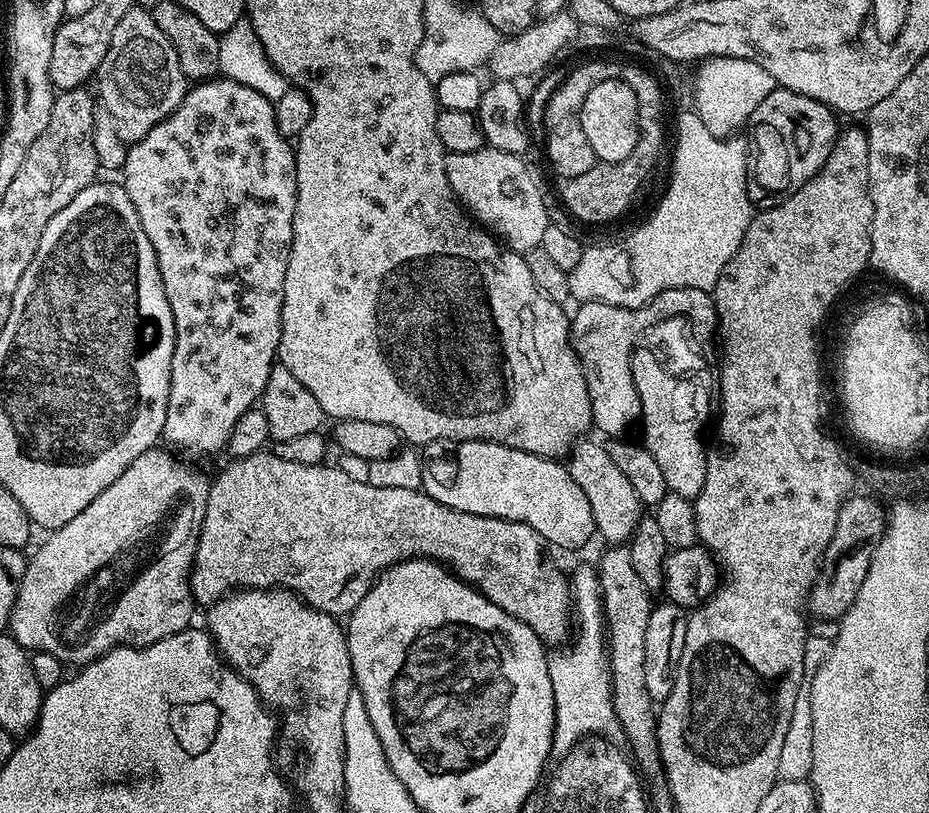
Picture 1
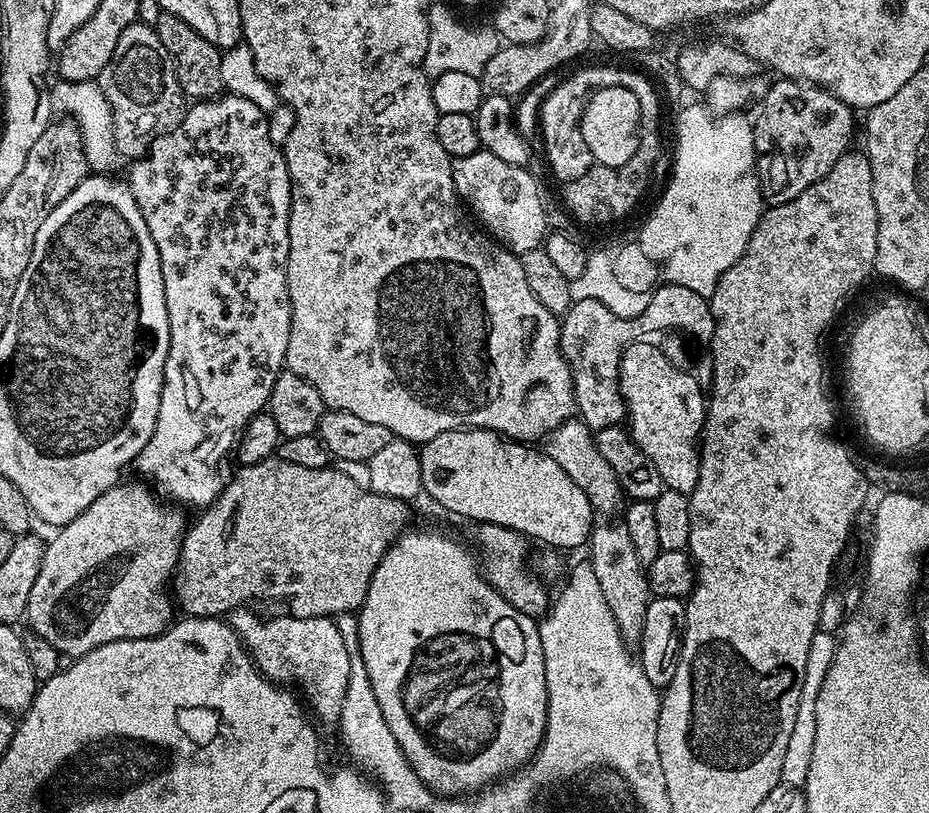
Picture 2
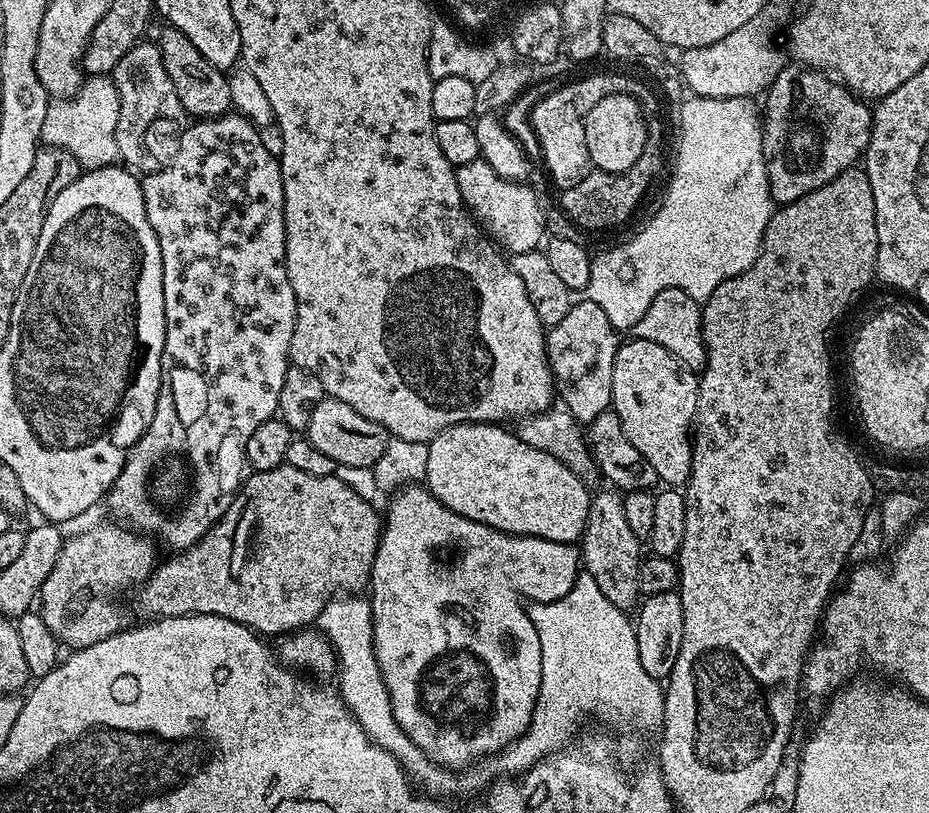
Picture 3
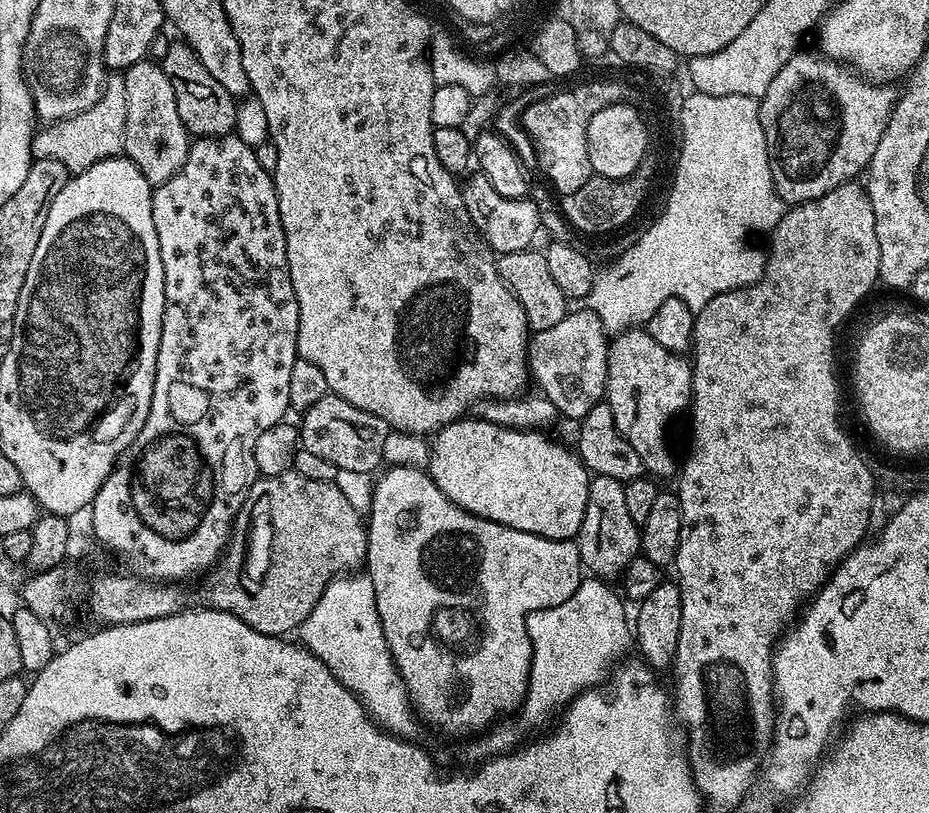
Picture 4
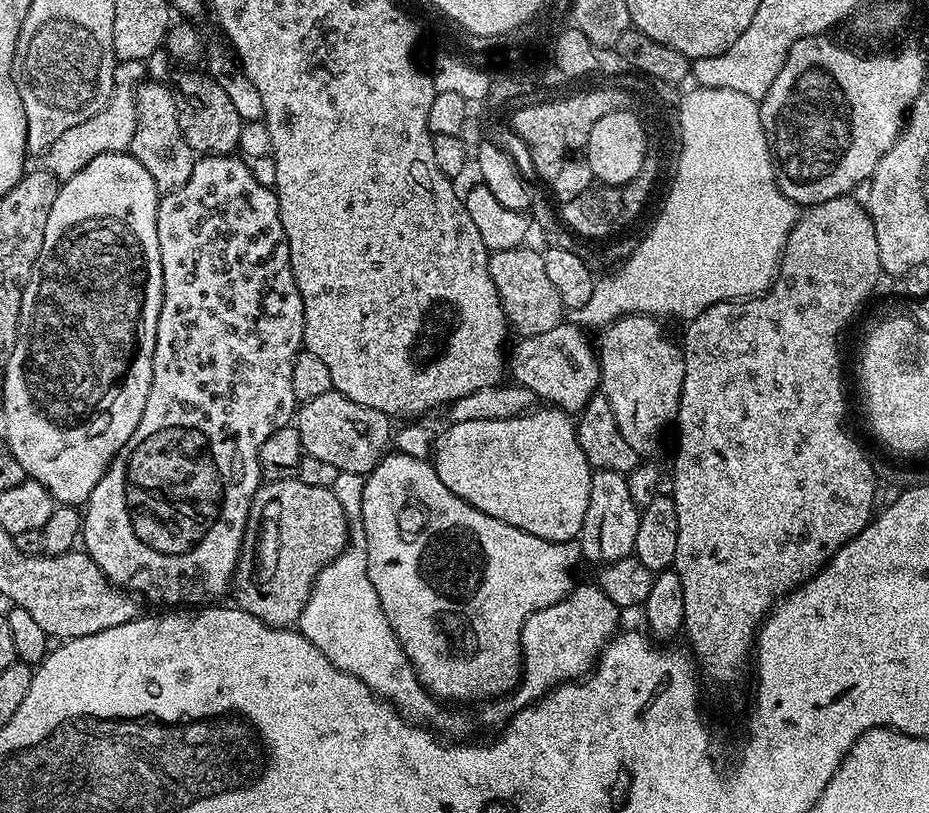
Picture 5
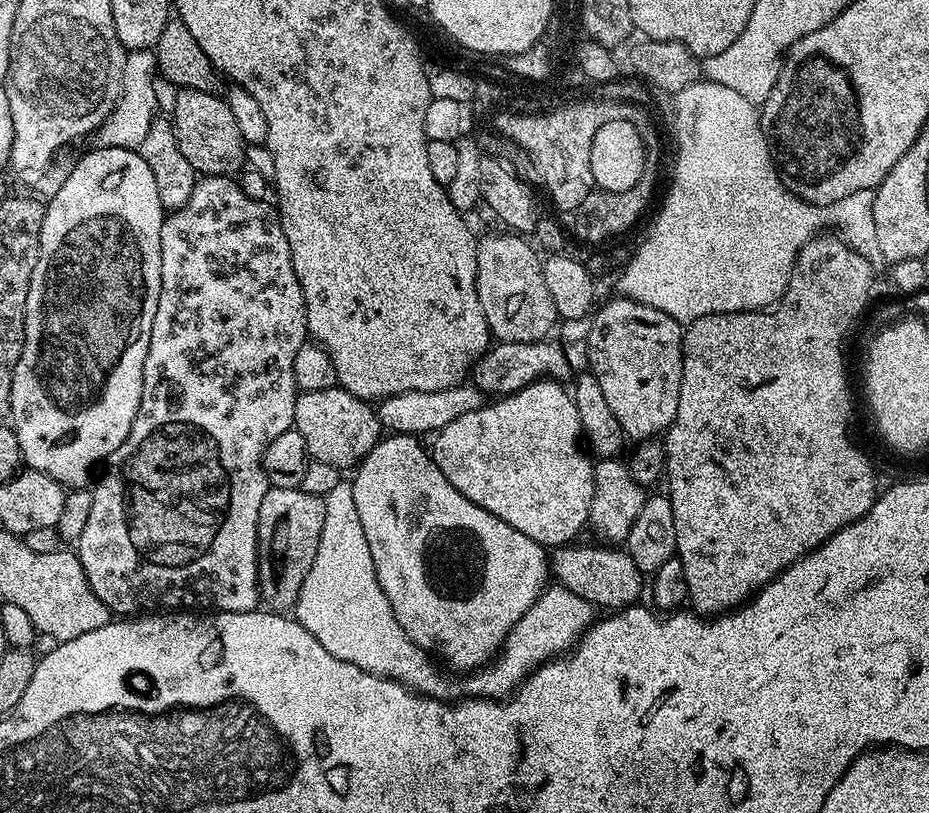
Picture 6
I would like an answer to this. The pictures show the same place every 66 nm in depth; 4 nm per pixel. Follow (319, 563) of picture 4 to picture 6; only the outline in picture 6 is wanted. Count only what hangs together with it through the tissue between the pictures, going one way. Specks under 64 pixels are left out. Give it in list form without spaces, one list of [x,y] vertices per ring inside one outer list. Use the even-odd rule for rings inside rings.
[[[269,487],[266,498],[262,498],[258,518],[258,556],[260,594],[271,611],[284,614],[295,609],[302,582],[306,582],[306,574],[310,574],[310,566],[314,566],[323,529],[324,502],[321,497],[306,494],[300,487]]]

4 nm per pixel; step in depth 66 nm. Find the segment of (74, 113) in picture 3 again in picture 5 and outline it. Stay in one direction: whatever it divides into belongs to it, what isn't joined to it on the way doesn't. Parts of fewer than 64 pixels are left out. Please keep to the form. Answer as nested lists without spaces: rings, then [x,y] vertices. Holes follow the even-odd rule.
[[[140,60],[119,61],[114,72],[111,98],[106,107],[93,118],[88,118],[84,122],[72,126],[61,137],[56,138],[41,155],[41,167],[63,182],[104,153],[127,151],[132,142],[137,122],[136,89],[145,79],[146,68],[147,65]]]

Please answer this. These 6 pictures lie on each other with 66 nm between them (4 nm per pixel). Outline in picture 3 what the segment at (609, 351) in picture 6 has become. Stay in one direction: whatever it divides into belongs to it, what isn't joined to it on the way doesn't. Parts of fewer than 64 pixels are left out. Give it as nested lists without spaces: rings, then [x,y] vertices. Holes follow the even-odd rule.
[[[625,339],[614,358],[611,411],[618,414],[626,438],[654,466],[661,485],[676,490],[687,485],[692,465],[692,433],[698,410],[697,373],[653,340]]]

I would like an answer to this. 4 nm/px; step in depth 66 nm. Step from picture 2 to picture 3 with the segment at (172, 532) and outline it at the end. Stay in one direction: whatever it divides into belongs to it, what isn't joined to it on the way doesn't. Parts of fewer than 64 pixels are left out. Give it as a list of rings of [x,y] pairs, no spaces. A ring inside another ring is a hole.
[[[112,523],[88,528],[77,536],[69,535],[58,554],[58,562],[54,562],[54,570],[46,574],[46,582],[40,587],[40,616],[61,645],[68,647],[69,644],[72,650],[94,646],[94,642],[102,642],[102,638],[110,638],[121,631],[126,621],[116,599],[131,584],[139,585],[147,580],[158,564],[157,545],[152,545],[147,535]]]

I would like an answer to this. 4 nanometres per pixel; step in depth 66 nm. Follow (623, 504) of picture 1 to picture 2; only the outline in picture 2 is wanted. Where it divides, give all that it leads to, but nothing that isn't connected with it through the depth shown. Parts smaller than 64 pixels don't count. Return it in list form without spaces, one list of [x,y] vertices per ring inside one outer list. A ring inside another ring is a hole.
[[[579,418],[565,420],[544,437],[542,450],[547,456],[554,458],[554,462],[558,462],[558,466],[562,466],[562,470],[566,470],[570,478],[574,478],[574,486],[578,486],[578,490],[586,494],[593,513],[600,515],[601,512],[604,515],[601,517],[608,518],[611,517],[608,516],[611,512],[621,511],[626,500],[624,491],[618,484],[618,478],[614,478],[614,470],[610,470],[606,458],[602,458],[592,429],[587,428],[583,420]]]

